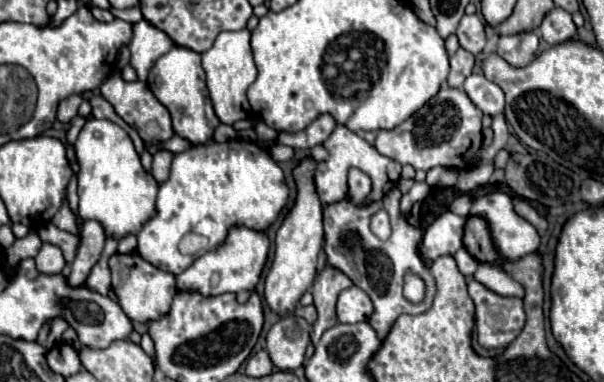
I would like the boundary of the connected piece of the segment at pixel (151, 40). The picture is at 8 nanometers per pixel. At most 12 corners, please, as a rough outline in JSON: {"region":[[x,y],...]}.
{"region":[[145,19],[133,25],[129,51],[139,81],[147,79],[171,39]]}

